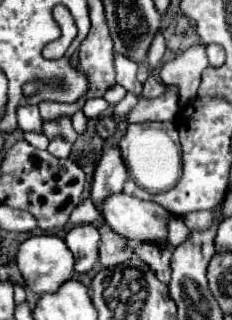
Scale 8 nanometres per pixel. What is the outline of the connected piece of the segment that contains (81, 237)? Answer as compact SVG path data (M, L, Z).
M79 224L65 236L69 250L75 256L75 272L85 274L99 258L99 230L93 224Z

